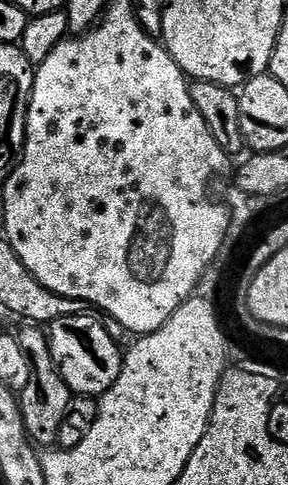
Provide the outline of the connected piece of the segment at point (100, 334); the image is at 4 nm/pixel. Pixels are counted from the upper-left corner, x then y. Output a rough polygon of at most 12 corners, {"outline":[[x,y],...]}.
{"outline":[[101,318],[48,325],[50,356],[74,395],[100,397],[123,348]]}

